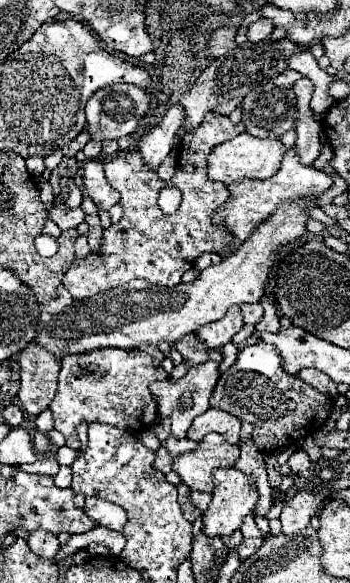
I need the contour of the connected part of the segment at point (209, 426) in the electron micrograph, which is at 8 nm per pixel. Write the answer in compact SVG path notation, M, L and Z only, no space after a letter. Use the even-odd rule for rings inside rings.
M209 408L207 412L203 412L201 416L197 416L187 432L187 438L191 440L201 440L205 434L209 432L219 432L227 442L237 444L239 442L239 432L241 432L241 422L217 408Z

